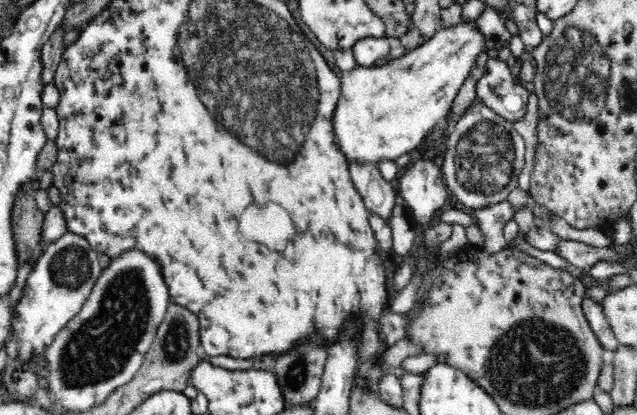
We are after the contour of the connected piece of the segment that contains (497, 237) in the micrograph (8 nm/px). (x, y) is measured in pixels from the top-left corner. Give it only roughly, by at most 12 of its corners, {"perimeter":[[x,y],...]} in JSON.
{"perimeter":[[510,201],[474,211],[486,253],[506,249],[504,225],[514,221]]}

